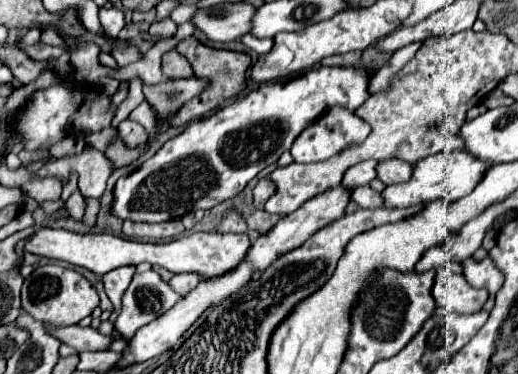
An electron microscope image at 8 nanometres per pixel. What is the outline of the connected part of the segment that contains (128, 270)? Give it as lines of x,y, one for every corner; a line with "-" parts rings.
120,267
120,269
114,269
114,271
110,271
110,273
104,275
104,289
106,289
106,295
110,297
110,301
114,305
114,309
112,309
109,317
109,321
112,324
120,314
122,295
128,289
134,273
136,273
136,267

